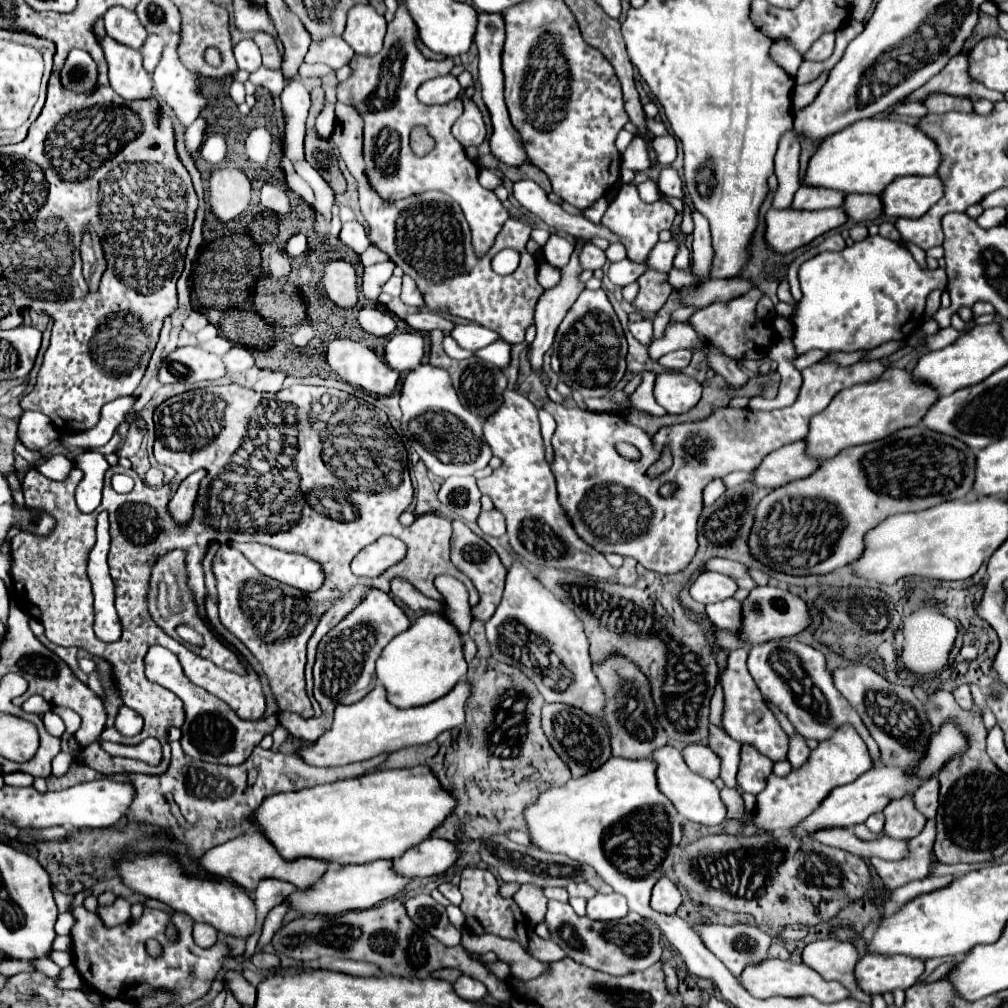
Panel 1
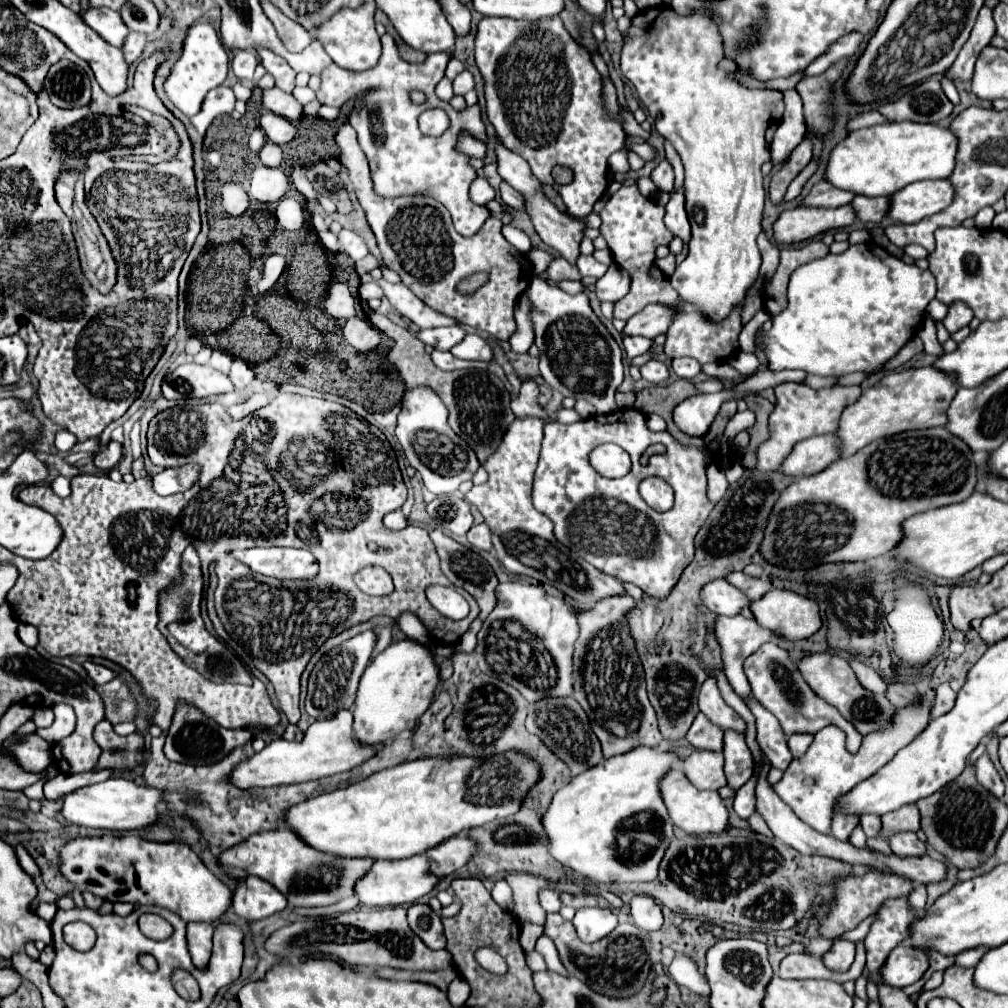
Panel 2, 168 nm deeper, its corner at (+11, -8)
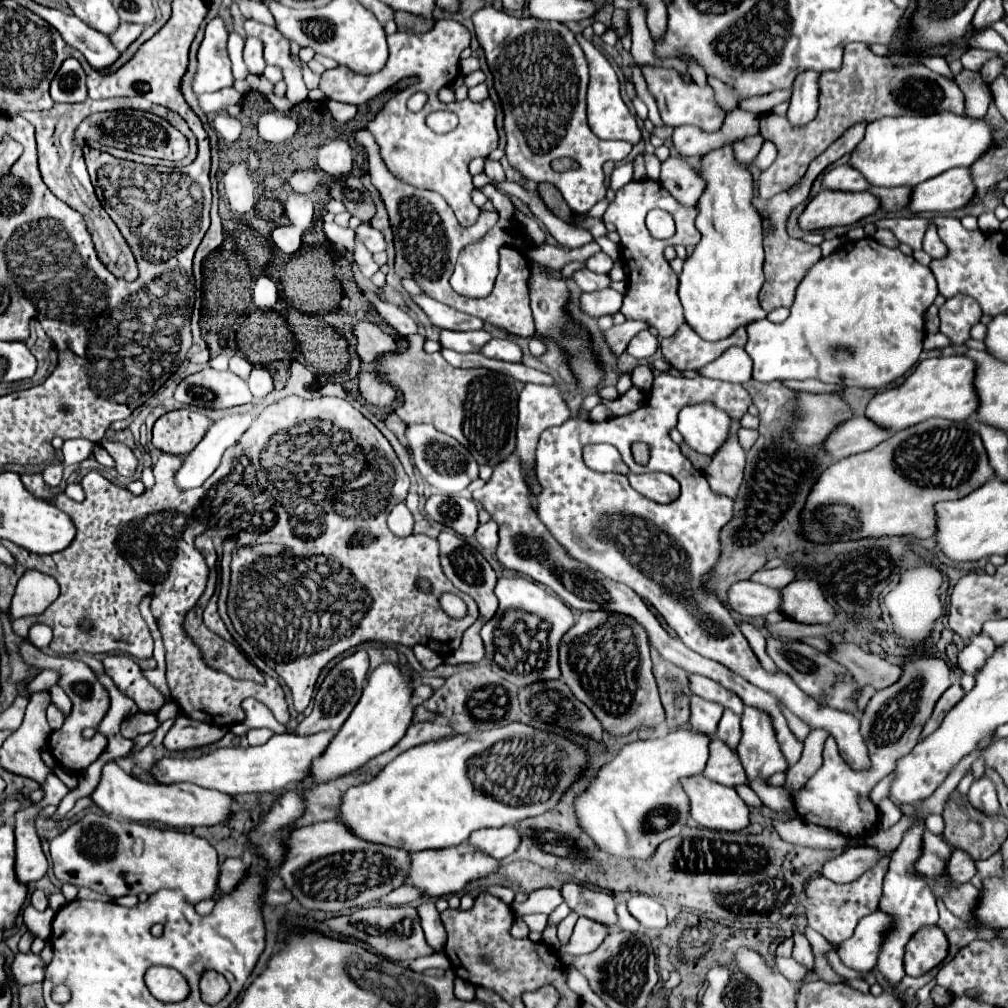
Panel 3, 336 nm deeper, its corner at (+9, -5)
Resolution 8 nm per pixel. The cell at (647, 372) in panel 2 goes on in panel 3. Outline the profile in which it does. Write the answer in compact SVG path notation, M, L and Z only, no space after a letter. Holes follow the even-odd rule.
M639 365L633 369L633 383L645 393L653 385L653 369L647 365Z

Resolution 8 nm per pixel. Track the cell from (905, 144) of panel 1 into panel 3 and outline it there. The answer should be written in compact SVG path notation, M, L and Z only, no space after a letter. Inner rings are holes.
M935 113L935 115L921 115L921 117L883 117L879 121L871 121L867 125L863 141L851 153L849 165L855 167L871 185L877 187L915 187L931 177L941 175L953 167L969 167L983 151L991 145L991 127L967 115L955 113Z

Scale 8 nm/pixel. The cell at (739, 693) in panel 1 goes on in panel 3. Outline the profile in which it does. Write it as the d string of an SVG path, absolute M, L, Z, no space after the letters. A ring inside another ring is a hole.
M691 675L691 689L693 689L695 695L699 695L699 697L703 697L703 699L707 699L707 701L719 703L719 705L723 705L725 709L731 709L735 715L743 715L745 705L741 703L741 699L739 699L735 693L723 689L723 687L721 687L719 683L715 683L713 679L703 677L703 675Z

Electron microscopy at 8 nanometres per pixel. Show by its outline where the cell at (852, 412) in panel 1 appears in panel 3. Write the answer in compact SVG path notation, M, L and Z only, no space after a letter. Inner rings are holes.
M965 355L925 359L915 367L915 371L909 377L905 377L901 385L875 393L865 409L865 417L891 433L935 417L949 421L965 421L969 415L975 413L979 405L971 385L973 373L975 363Z

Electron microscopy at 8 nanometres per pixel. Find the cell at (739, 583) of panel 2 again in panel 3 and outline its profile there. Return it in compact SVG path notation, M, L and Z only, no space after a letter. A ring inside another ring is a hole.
M777 567L777 569L759 569L755 571L751 577L751 581L755 583L761 583L761 585L767 585L767 587L775 587L775 589L781 589L785 587L787 583L791 583L795 579L795 573L787 567Z

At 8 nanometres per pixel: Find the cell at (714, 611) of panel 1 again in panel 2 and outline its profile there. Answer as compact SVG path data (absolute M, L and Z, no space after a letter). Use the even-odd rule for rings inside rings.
M719 616L715 624L717 640L723 648L723 668L733 686L733 690L747 698L751 696L749 682L743 674L743 660L753 654L765 642L779 642L781 636L773 630L759 626L755 620L747 620L739 616Z

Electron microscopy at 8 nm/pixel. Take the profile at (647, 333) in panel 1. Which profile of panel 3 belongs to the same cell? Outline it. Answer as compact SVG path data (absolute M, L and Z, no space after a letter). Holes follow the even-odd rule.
M641 331L639 335L635 335L635 339L631 339L627 353L637 359L643 359L643 357L651 357L657 351L657 347L659 347L657 337L651 335L649 331Z

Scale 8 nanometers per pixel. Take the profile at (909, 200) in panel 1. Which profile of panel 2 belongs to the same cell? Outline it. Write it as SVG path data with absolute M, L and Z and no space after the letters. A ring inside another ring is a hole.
M921 180L905 186L891 196L889 216L901 224L915 224L945 210L955 196L949 180Z

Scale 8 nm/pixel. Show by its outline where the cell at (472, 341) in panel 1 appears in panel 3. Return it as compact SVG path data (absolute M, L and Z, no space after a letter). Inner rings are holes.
M491 339L491 341L485 343L481 353L485 357L499 359L499 361L511 361L511 363L519 363L521 361L521 349L511 339Z

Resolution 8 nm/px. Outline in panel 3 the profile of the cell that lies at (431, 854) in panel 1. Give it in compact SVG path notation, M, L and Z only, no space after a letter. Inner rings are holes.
M499 827L475 831L475 835L467 839L467 845L479 847L479 851L485 851L485 855L491 855L493 859L503 859L517 849L519 841L521 839L513 827Z

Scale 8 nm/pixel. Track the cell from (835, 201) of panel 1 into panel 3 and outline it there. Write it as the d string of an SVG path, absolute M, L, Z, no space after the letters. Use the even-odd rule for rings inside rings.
M841 165L841 167L833 167L831 171L825 173L823 187L829 191L865 191L865 189L869 189L869 183L853 167Z

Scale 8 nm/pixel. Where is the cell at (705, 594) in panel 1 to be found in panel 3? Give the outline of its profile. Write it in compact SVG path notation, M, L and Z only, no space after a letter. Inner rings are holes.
M737 581L727 591L727 605L743 617L767 615L779 609L779 591L753 581Z

